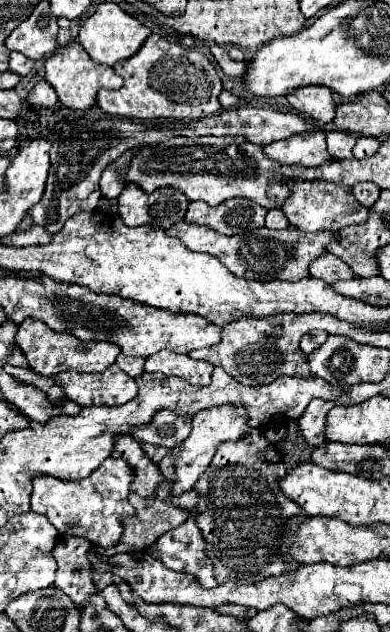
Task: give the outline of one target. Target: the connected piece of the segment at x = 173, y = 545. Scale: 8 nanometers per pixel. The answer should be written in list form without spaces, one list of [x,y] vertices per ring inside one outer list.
[[[194,517],[188,519],[188,523],[164,533],[154,545],[148,547],[148,553],[162,561],[168,569],[192,573],[202,585],[214,583],[214,567],[206,555],[206,543]]]

